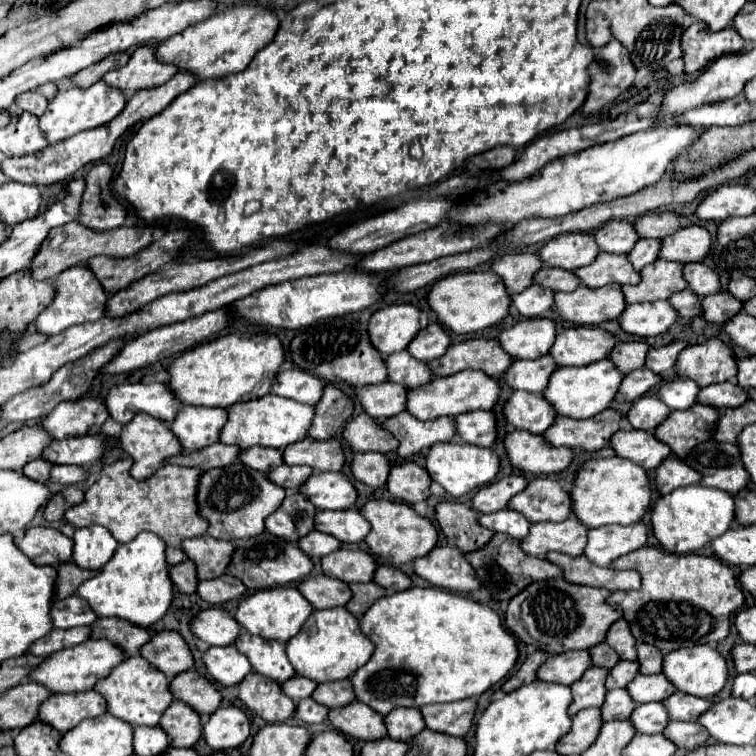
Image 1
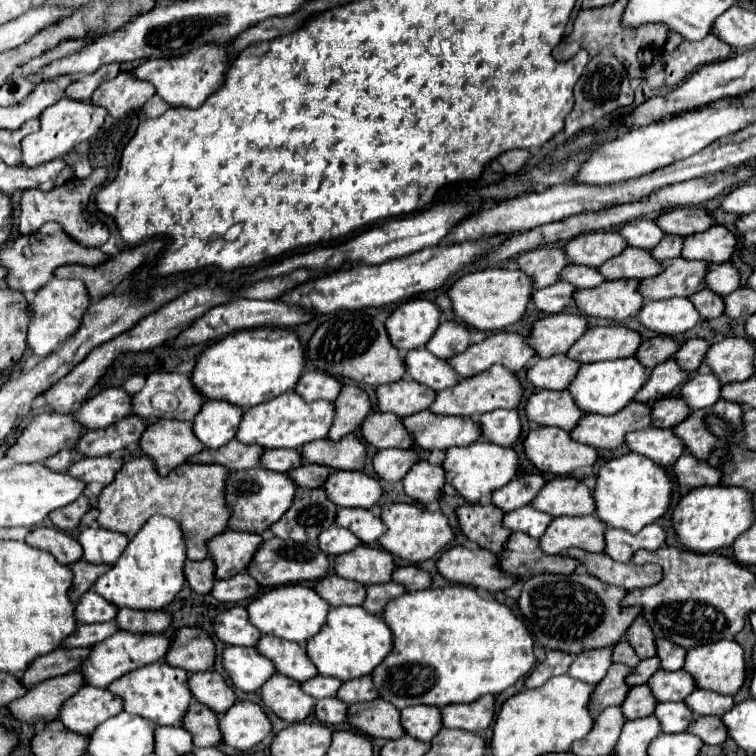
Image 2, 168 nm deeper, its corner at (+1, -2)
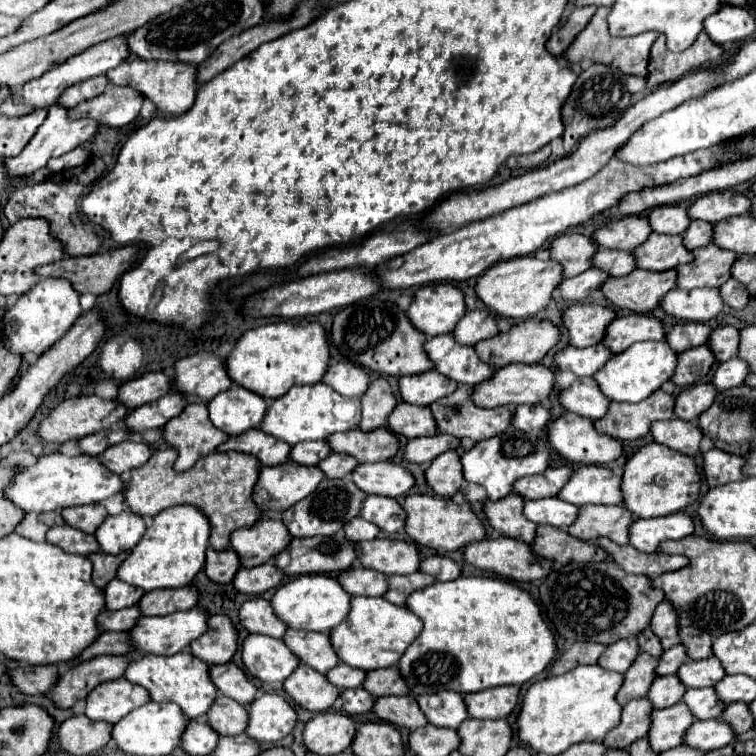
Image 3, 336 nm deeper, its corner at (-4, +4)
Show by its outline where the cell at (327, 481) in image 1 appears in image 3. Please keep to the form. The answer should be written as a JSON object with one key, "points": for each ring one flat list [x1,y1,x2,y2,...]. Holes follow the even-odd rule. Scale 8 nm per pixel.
{"points":[[389,461,359,463,357,469,353,469,351,479,367,495,383,495,393,499,407,493,415,483,409,471]]}

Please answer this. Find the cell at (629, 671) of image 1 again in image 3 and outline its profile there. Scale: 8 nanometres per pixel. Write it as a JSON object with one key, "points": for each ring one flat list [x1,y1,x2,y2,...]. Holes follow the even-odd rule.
{"points":[[675,645,673,649,663,651,663,655,659,657,657,675,669,675,669,673,675,673,685,661,687,661,685,647,683,647,683,645]]}

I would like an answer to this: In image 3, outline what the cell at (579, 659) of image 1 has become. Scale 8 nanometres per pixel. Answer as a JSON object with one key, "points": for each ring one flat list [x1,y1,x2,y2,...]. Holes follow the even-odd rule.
{"points":[[627,637,627,639,621,639,621,641,607,645,607,651,599,657,597,663,603,665,603,669,625,673,629,669,629,665,633,663,633,659,637,657,637,653,639,653,637,639]]}

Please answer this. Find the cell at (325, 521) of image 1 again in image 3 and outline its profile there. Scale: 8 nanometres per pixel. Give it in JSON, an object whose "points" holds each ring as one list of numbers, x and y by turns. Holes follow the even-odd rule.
{"points":[[379,495,365,497,365,505,361,507,361,517,387,533,395,533,405,525,405,511,401,509,399,501]]}

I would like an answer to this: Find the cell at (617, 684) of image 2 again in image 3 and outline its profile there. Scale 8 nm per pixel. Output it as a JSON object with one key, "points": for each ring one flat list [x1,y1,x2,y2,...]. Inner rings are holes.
{"points":[[639,653,637,661,633,661,633,665,627,669,621,689,617,691,617,703,625,705,631,699,645,697,651,681,655,679,655,667,657,667,655,657,647,653]]}

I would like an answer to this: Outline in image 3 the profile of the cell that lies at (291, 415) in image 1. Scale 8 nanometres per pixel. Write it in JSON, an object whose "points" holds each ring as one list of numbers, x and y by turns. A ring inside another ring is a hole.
{"points":[[325,383,315,385,297,385,289,389,283,397,277,397,267,407,267,413,261,421,261,431,271,437,277,437,289,445,301,441,317,441,327,439,333,433,319,433,319,431,343,431,357,427,357,399,349,399,333,391]]}

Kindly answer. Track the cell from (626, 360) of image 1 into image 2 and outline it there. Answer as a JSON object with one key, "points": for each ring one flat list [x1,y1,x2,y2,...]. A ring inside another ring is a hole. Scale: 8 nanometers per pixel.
{"points":[[658,335,658,337,650,339,650,341,644,341,640,345,640,349,636,351,636,357,640,359,640,363,644,363,644,367,654,369,656,365,670,359,678,349,680,349,680,343,676,339]]}

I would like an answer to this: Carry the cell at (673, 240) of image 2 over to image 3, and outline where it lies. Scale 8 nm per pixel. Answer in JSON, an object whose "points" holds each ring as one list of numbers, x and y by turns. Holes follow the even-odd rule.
{"points":[[691,221,689,229,683,233,683,241,687,249,697,249,711,243,711,223,705,221]]}

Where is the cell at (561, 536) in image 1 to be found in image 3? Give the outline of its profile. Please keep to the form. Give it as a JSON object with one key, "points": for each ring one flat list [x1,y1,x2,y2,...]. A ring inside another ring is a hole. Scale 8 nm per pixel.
{"points":[[585,505,579,507,577,521,567,529,571,537,581,541,595,541,599,537,609,537,617,545,629,541,629,525,633,515,623,505]]}

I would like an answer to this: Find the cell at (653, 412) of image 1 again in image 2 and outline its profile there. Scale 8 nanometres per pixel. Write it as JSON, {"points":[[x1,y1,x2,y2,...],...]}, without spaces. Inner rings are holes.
{"points":[[664,397,652,405,654,427,676,427,690,415,690,407,680,397]]}

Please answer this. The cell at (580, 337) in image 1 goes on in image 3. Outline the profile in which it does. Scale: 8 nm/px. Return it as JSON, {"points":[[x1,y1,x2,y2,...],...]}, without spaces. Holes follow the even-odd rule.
{"points":[[625,315,617,317,607,325,607,333,603,337,603,345,613,353,621,353,633,343,639,341,661,341,665,337,663,325,651,315]]}

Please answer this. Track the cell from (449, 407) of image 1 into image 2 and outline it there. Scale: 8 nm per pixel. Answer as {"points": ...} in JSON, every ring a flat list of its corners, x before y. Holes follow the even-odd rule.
{"points":[[496,365,480,375,462,379,456,387,450,387,448,391,436,393,436,403,432,403,430,409,440,415,480,417,494,409,516,409,520,405,522,393,524,385,518,381,518,377,504,365]]}

